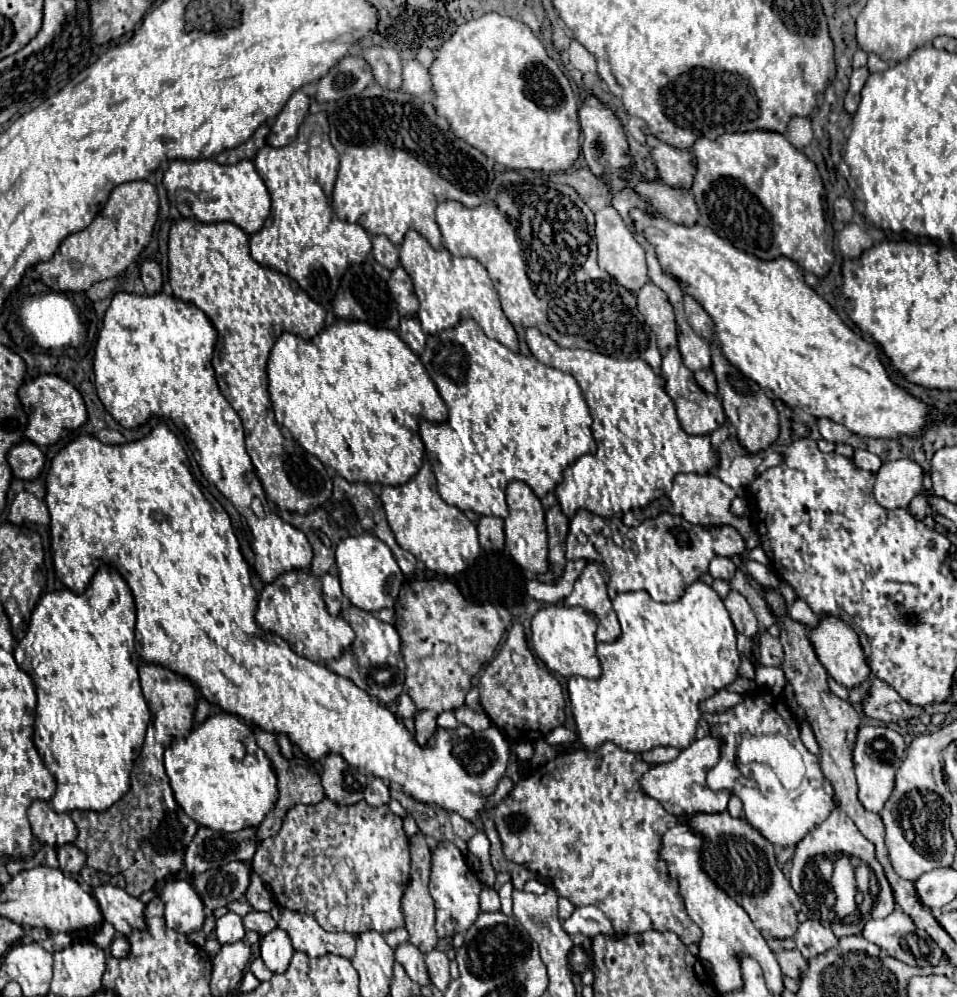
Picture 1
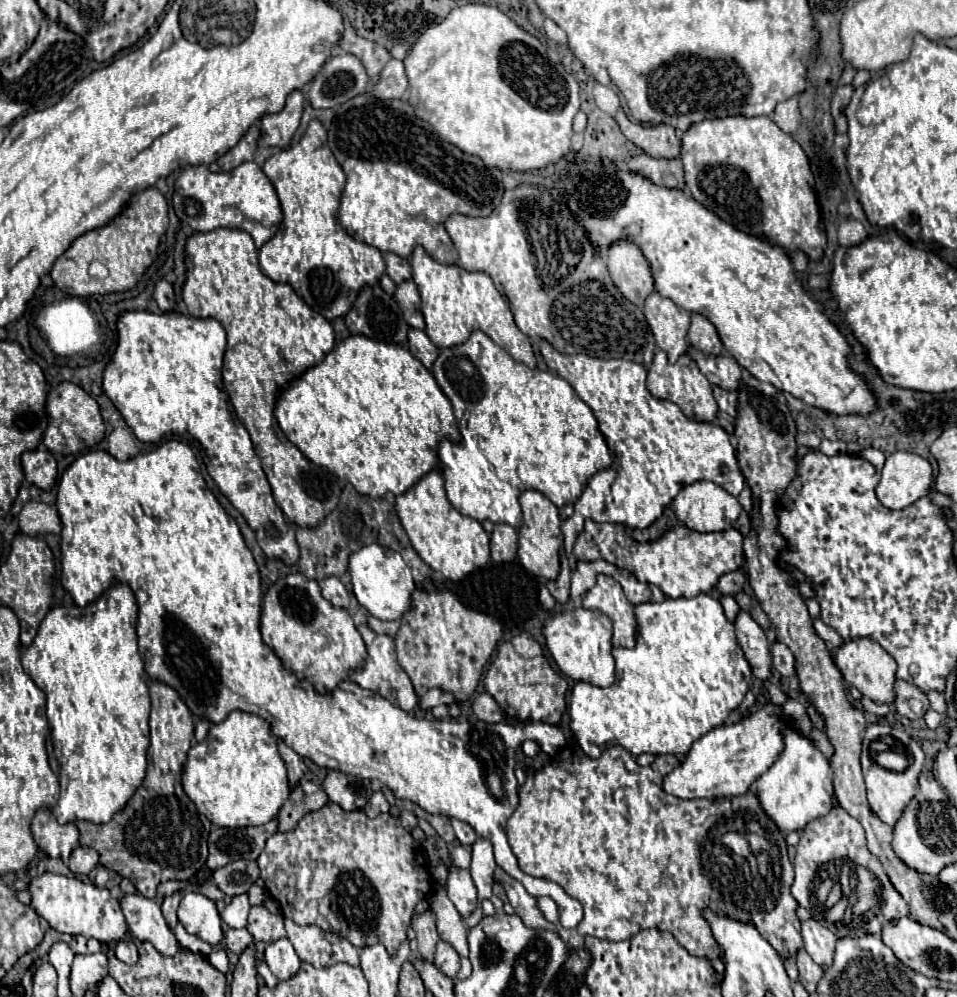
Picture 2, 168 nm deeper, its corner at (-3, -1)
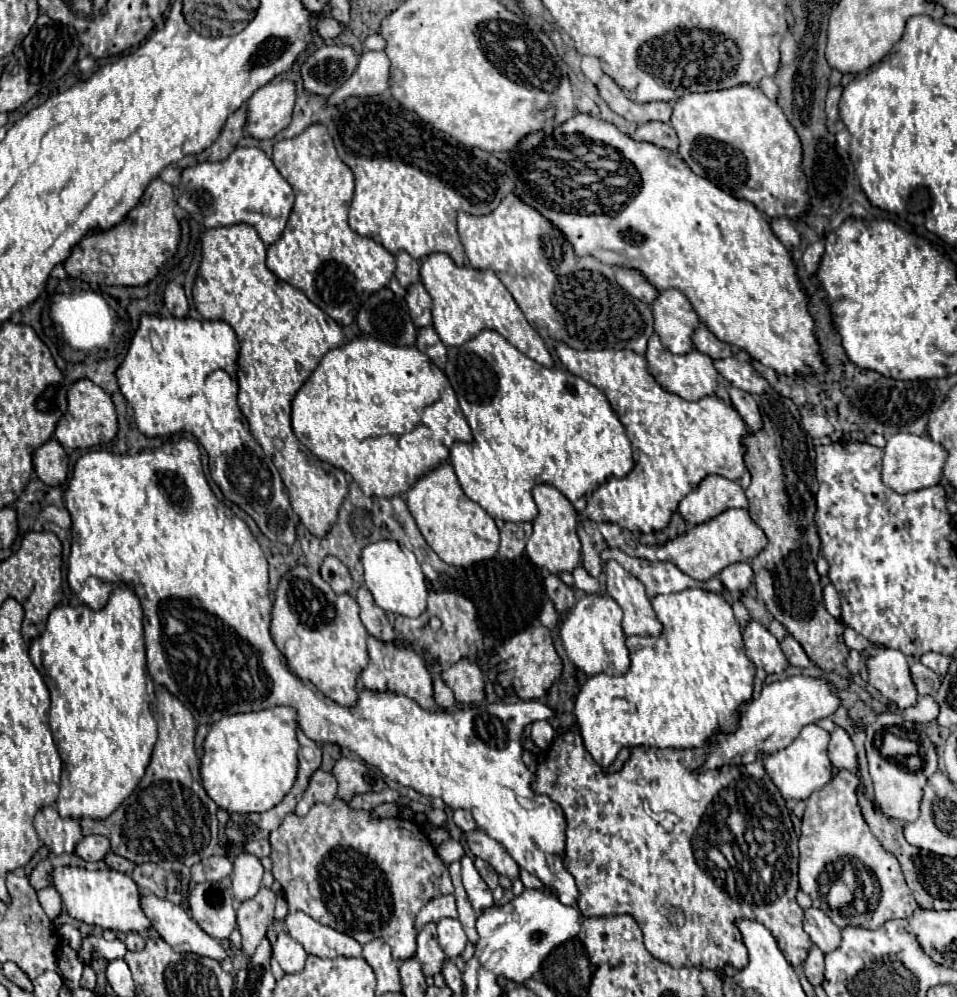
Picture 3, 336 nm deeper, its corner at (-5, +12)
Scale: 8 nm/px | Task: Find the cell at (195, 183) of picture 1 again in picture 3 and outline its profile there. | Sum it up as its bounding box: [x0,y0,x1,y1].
[178,147,294,245]

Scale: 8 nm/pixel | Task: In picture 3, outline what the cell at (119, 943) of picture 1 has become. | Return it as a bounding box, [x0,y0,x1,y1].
[122,933,144,951]

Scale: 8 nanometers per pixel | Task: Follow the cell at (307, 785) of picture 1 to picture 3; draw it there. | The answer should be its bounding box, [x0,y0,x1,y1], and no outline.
[296,769,336,815]

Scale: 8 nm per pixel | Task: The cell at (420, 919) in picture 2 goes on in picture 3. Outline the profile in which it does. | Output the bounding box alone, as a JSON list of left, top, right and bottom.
[416,923,446,977]

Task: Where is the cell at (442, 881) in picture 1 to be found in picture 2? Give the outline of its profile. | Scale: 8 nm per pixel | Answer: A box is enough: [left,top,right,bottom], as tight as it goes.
[446,864,478,918]

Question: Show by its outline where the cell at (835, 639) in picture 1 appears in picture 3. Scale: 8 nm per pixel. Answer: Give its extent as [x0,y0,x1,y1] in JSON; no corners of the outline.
[864,649,918,709]

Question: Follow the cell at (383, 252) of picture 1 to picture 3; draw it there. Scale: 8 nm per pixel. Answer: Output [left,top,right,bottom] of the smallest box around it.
[396,253,420,289]

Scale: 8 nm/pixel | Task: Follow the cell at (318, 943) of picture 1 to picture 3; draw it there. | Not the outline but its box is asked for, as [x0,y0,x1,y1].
[284,911,362,959]

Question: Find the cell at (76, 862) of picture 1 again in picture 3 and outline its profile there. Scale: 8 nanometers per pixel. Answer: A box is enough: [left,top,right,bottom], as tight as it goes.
[76,835,110,861]

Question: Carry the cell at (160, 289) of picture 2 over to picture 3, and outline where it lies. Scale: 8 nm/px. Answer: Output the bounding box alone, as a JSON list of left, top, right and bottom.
[164,281,188,317]

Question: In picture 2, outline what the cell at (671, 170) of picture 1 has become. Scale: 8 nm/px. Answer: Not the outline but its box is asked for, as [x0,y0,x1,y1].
[616,110,682,158]

